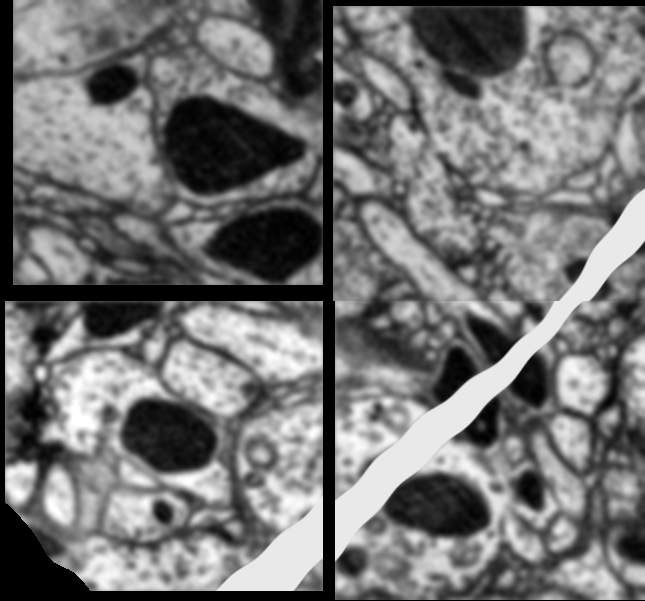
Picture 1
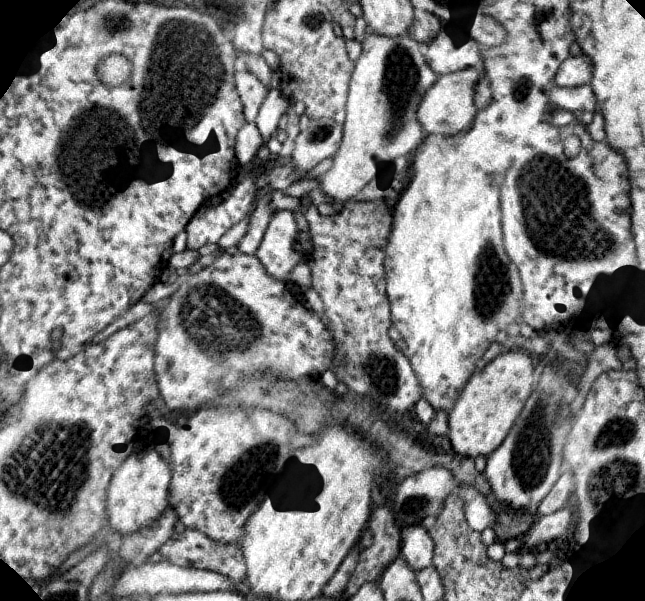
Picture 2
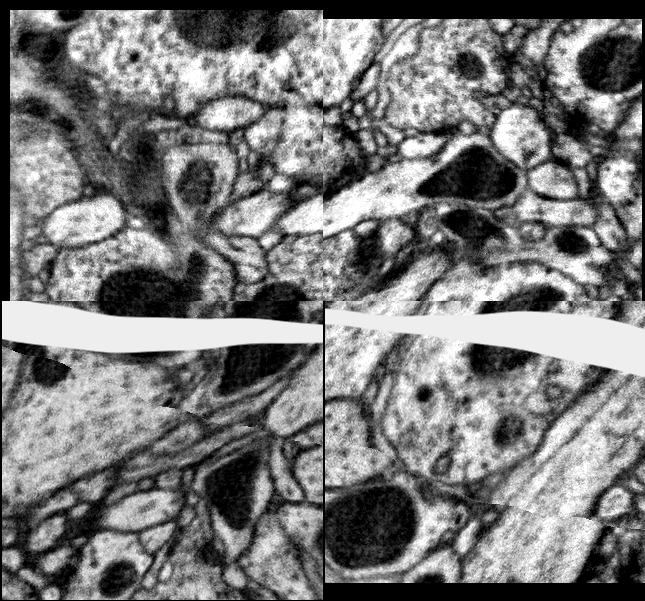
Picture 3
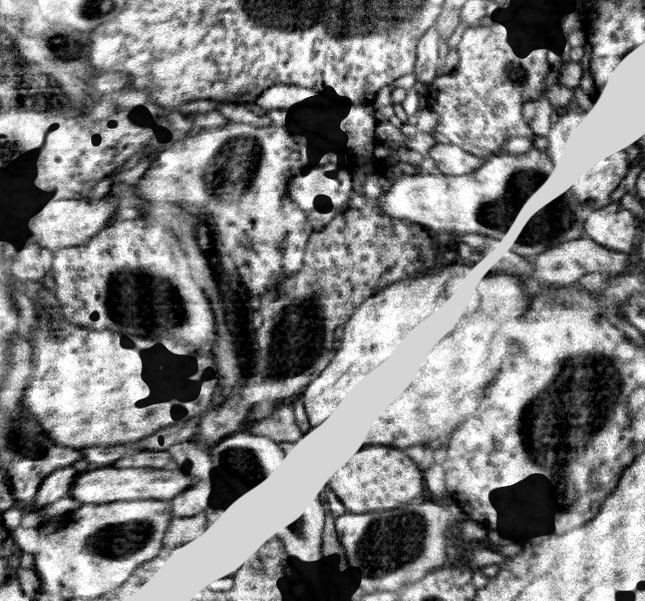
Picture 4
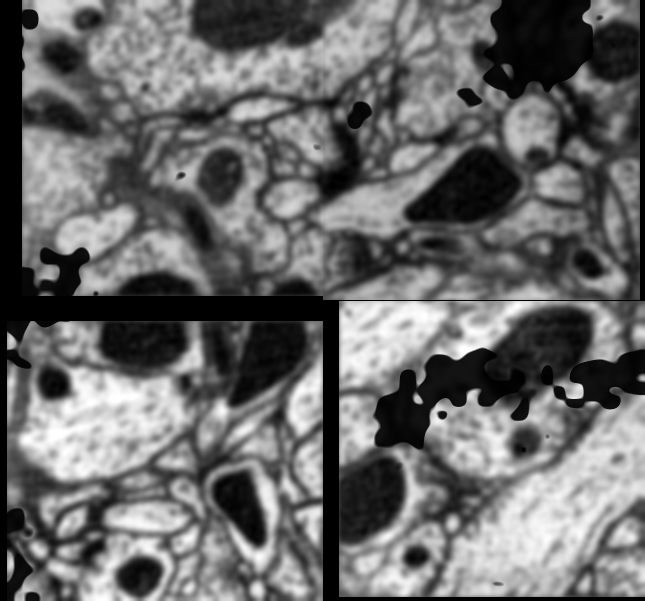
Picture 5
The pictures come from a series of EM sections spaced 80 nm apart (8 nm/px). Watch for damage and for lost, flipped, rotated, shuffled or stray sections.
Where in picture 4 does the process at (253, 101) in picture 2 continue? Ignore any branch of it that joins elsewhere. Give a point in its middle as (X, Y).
(425, 71)

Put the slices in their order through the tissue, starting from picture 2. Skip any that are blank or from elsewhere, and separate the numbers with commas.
2, 4, 5, 3, 1

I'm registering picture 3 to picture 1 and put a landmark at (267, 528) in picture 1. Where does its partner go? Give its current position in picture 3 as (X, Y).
(489, 480)

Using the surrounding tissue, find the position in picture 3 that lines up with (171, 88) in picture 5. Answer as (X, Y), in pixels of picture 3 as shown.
(151, 84)

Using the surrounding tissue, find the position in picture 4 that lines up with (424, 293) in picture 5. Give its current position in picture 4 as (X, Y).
(489, 322)

